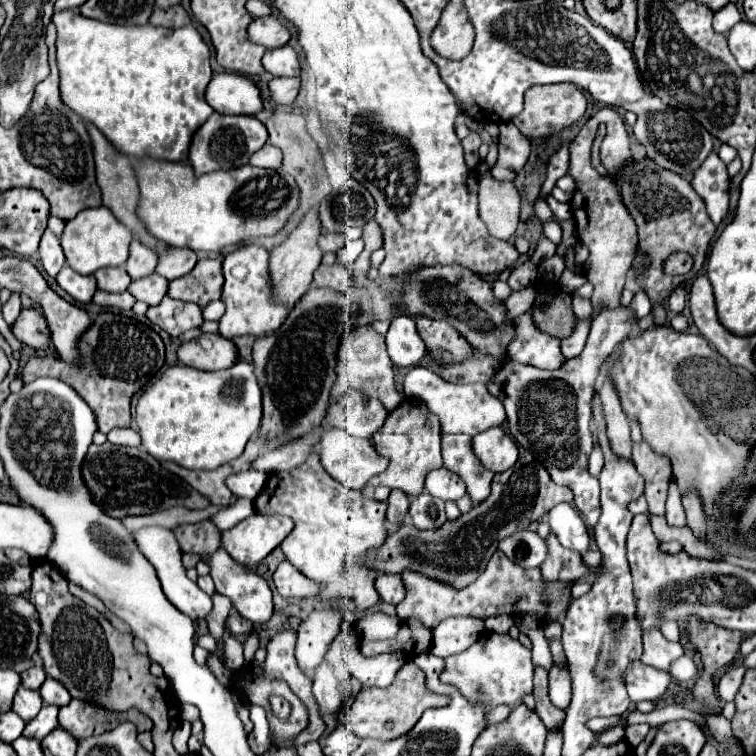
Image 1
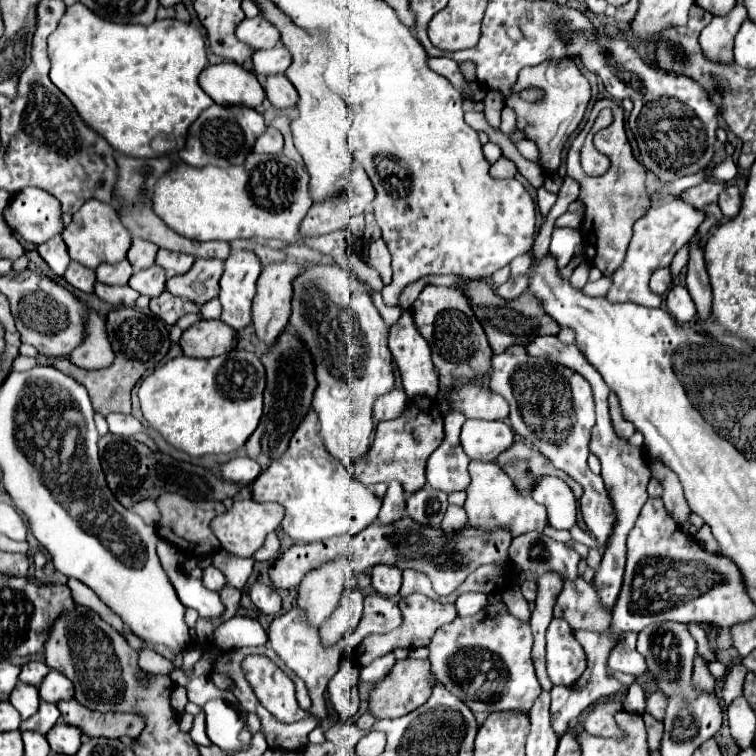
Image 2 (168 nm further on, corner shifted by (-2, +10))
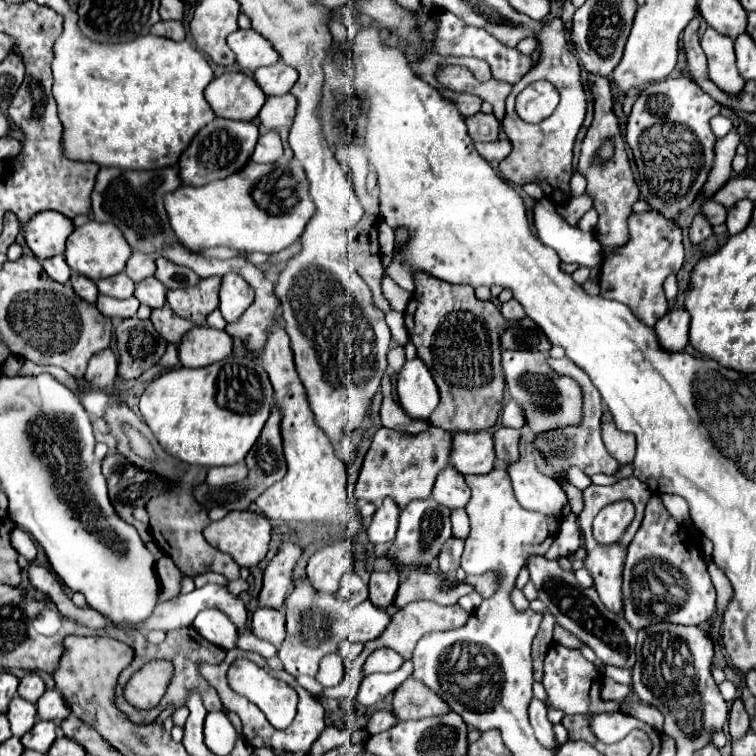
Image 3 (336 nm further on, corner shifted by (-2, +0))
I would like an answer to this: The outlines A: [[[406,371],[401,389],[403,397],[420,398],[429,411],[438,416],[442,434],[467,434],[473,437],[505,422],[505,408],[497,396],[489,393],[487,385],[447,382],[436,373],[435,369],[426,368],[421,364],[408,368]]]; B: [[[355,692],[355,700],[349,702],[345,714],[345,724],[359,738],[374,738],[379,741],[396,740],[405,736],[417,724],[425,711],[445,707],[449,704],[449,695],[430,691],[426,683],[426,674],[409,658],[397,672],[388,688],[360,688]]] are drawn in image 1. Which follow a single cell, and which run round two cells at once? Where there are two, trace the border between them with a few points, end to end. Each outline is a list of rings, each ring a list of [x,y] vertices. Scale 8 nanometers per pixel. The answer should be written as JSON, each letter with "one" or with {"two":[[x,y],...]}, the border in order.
{"A":"one","B":"one"}

